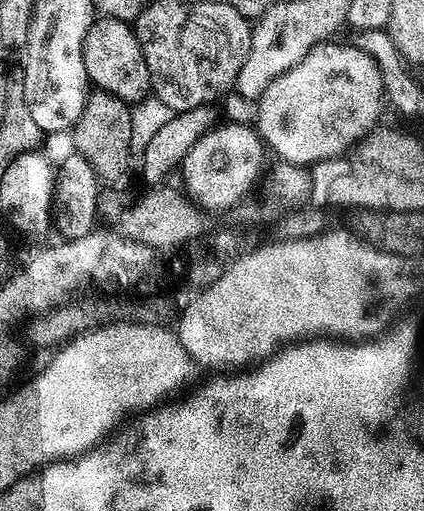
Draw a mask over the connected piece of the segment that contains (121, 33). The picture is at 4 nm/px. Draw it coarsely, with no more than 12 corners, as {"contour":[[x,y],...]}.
{"contour":[[93,21],[88,82],[129,105],[150,73],[131,22]]}

